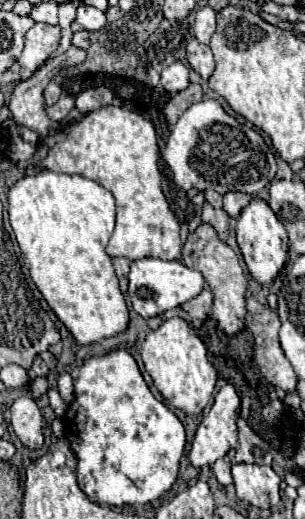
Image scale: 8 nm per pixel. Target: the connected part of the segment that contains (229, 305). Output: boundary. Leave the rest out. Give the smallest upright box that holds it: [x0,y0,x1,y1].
[182,224,248,336]

